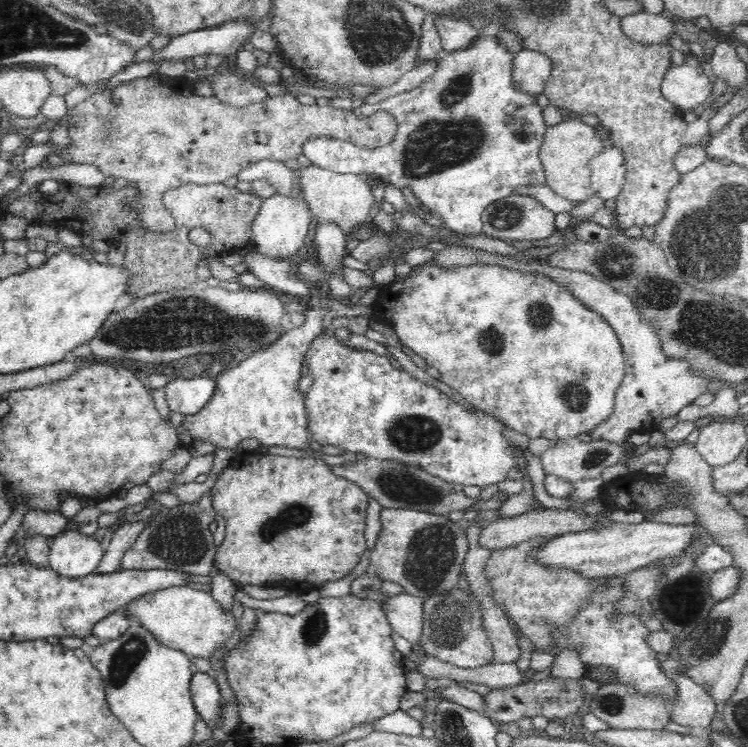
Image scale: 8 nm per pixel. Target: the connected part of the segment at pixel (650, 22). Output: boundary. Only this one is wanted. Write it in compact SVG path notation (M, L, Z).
M638 12L630 16L621 17L621 27L625 33L638 44L669 44L670 36L676 34L674 23L667 17L659 14Z

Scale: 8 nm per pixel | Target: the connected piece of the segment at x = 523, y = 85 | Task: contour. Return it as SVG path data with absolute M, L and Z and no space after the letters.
M520 50L513 56L513 87L537 96L545 93L551 76L551 61L542 53Z

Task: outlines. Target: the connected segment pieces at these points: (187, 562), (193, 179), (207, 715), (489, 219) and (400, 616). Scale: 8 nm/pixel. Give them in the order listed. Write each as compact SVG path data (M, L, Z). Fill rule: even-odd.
M210 492L197 503L181 502L166 514L155 512L140 532L133 546L123 554L120 568L124 570L171 570L187 574L206 576L212 570L217 547L210 531L210 524L216 520L217 512L212 506Z
M147 76L137 78L132 81L126 81L122 85L115 87L113 90L108 90L104 87L102 92L92 93L86 100L78 103L70 110L67 110L68 124L70 124L68 126L70 145L68 148L63 149L63 153L68 154L67 158L69 161L67 164L92 164L94 166L98 166L100 171L102 171L106 176L125 178L129 182L136 182L138 185L137 189L141 196L136 199L132 199L129 204L129 208L131 208L133 212L137 212L138 223L141 222L141 226L143 226L143 228L146 230L153 230L154 232L168 232L168 230L172 230L172 228L174 228L174 217L172 217L170 212L166 210L162 201L163 194L171 188L178 188L178 186L188 183L196 183L200 185L222 183L226 178L236 176L236 174L241 170L244 170L244 168L250 166L250 164L254 164L254 162L283 162L285 160L290 160L290 158L297 158L298 154L302 154L305 143L313 140L314 138L334 138L337 141L348 141L359 147L373 149L374 147L384 146L386 143L389 143L391 139L394 138L395 131L397 130L395 118L386 111L378 111L367 117L357 117L352 110L334 108L331 105L320 106L317 103L312 105L301 104L296 96L288 93L284 93L279 96L274 95L273 97L268 97L266 100L256 102L256 104L252 105L226 106L219 102L214 95L210 97L198 96L195 92L192 93L190 90L182 90L182 82L158 82L158 80L160 80L160 78L156 78L156 76Z
M195 672L190 681L192 700L200 719L210 727L220 722L219 718L224 705L220 703L220 689L210 673Z
M512 194L487 206L481 214L483 232L495 239L510 242L513 240L540 240L552 236L557 231L555 216L536 198L527 195Z
M394 594L381 606L394 635L406 647L418 643L423 633L423 599L411 594Z

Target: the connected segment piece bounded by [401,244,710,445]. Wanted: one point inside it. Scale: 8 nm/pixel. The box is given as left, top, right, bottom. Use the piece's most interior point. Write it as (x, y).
(654, 387)

